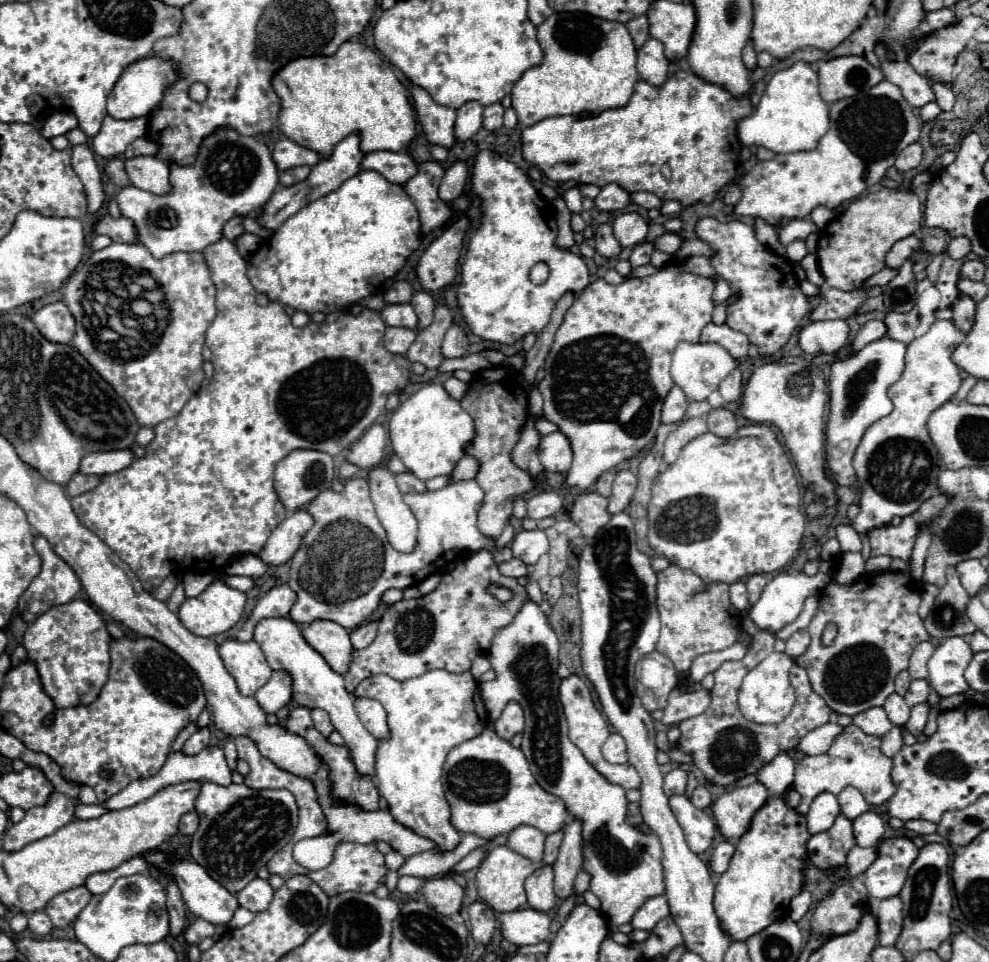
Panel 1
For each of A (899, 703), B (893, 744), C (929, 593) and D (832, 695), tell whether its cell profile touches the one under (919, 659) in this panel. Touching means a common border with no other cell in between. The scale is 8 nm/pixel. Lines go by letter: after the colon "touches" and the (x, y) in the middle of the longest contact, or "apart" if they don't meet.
A: apart
B: apart
C: apart
D: touches (913, 650)

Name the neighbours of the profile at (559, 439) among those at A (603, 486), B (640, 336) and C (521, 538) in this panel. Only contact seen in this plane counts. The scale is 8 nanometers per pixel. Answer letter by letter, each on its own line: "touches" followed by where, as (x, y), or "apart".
A: apart
B: touches (570, 448)
C: apart

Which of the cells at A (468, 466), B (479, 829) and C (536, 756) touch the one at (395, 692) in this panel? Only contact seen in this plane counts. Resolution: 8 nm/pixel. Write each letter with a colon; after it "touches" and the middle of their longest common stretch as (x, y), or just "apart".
A: apart
B: touches (441, 778)
C: touches (481, 696)

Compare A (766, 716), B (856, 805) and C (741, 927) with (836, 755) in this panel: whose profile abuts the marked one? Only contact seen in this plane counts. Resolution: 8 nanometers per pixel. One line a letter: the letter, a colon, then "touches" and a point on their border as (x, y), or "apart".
A: apart
B: touches (857, 789)
C: touches (798, 813)

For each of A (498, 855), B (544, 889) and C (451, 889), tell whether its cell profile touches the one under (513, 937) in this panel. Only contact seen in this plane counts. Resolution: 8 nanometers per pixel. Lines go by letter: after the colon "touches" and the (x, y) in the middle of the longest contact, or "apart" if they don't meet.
A: touches (512, 910)
B: touches (539, 910)
C: apart

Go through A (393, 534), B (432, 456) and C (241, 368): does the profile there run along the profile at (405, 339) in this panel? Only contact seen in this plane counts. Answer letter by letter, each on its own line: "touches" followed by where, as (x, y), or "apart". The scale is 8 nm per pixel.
A: apart
B: apart
C: touches (386, 347)

